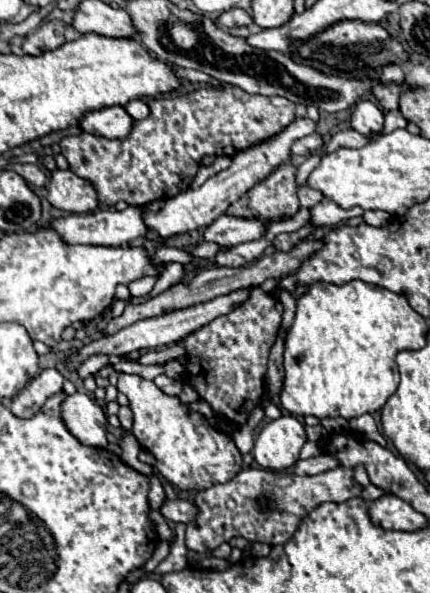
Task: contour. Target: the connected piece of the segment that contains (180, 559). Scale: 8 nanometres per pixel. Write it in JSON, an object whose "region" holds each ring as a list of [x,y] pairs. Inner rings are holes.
{"region":[[[178,523],[174,529],[176,533],[176,541],[168,553],[168,557],[154,569],[154,573],[158,575],[164,575],[164,573],[170,573],[170,571],[180,571],[180,569],[186,569],[188,567],[188,549],[184,545],[184,531],[186,531],[186,525],[184,523]]]}

